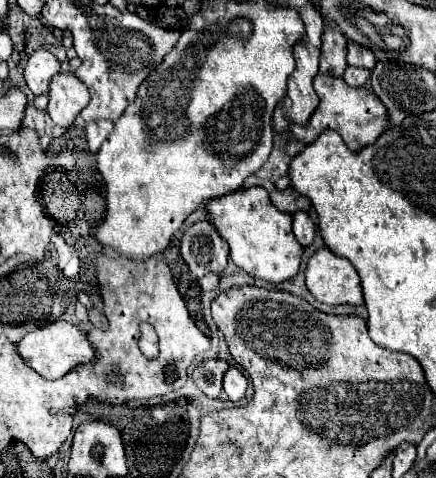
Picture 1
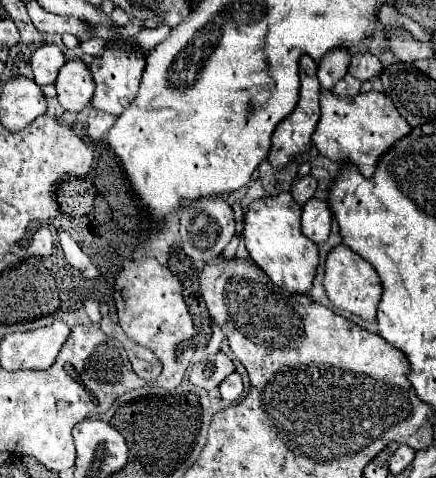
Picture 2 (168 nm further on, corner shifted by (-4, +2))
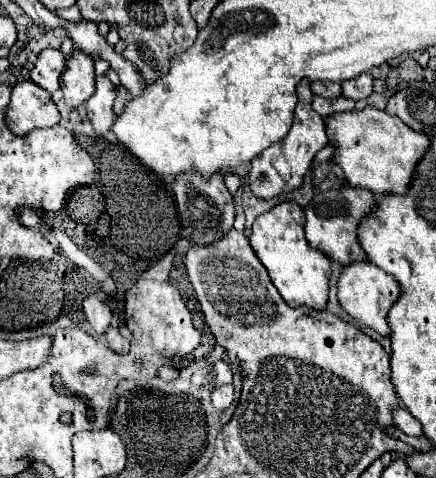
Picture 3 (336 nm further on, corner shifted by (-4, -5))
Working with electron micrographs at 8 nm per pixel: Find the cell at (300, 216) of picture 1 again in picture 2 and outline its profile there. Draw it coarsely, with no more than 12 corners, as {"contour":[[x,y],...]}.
{"contour":[[312,197],[302,207],[302,233],[316,245],[328,239],[332,213]]}

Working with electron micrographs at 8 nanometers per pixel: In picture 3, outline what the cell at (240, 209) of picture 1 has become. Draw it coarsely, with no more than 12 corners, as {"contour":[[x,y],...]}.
{"contour":[[280,202],[250,246],[288,306],[324,310],[330,260],[304,238],[304,210]]}

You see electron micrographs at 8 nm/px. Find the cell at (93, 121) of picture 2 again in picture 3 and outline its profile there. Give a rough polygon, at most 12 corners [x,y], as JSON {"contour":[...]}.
{"contour":[[96,78],[96,92],[86,102],[94,130],[106,134],[114,124],[116,88]]}

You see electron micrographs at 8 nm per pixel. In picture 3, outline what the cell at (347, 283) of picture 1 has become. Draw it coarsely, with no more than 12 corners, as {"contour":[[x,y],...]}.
{"contour":[[372,262],[350,264],[338,300],[354,318],[390,336],[388,310],[400,284]]}

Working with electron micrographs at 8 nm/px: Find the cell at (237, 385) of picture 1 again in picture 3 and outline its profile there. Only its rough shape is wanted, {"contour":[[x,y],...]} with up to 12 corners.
{"contour":[[232,384],[212,392],[212,404],[226,410],[234,400]]}

